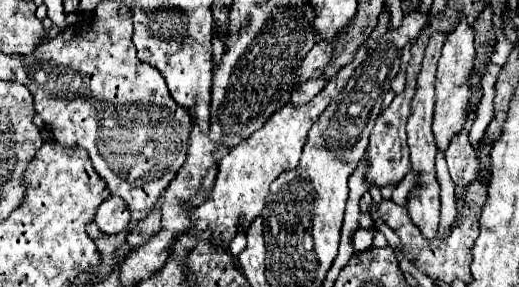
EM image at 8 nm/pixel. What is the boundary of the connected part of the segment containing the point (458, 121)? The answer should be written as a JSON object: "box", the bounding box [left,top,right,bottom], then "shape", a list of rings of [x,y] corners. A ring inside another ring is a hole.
{"box":[432,21,476,149],"shape":[[[462,21],[458,29],[448,33],[446,43],[442,47],[442,57],[438,61],[438,73],[436,73],[436,107],[434,107],[434,123],[432,123],[436,145],[440,149],[446,149],[446,145],[462,129],[466,119],[466,105],[472,93],[470,73],[472,73],[474,55],[476,55],[474,39],[476,39],[474,27],[470,27],[468,21]]]}

